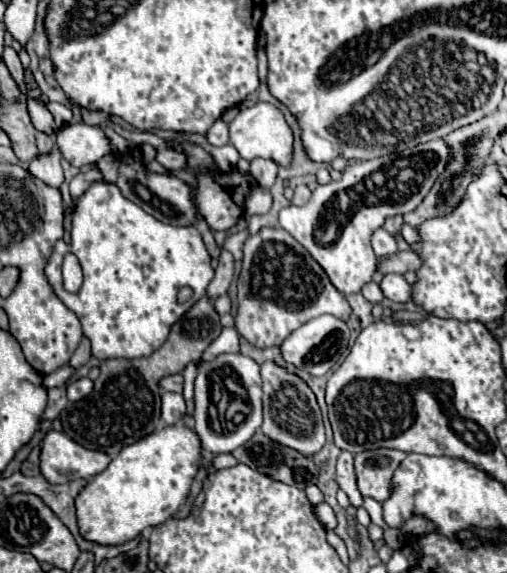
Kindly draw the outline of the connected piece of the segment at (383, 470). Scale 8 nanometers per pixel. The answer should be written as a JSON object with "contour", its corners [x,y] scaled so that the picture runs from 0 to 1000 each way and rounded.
{"contour":[[[736,784],[700,794],[704,850],[716,867],[759,874],[767,867],[767,843],[783,812],[799,801],[795,787],[779,784]]]}

